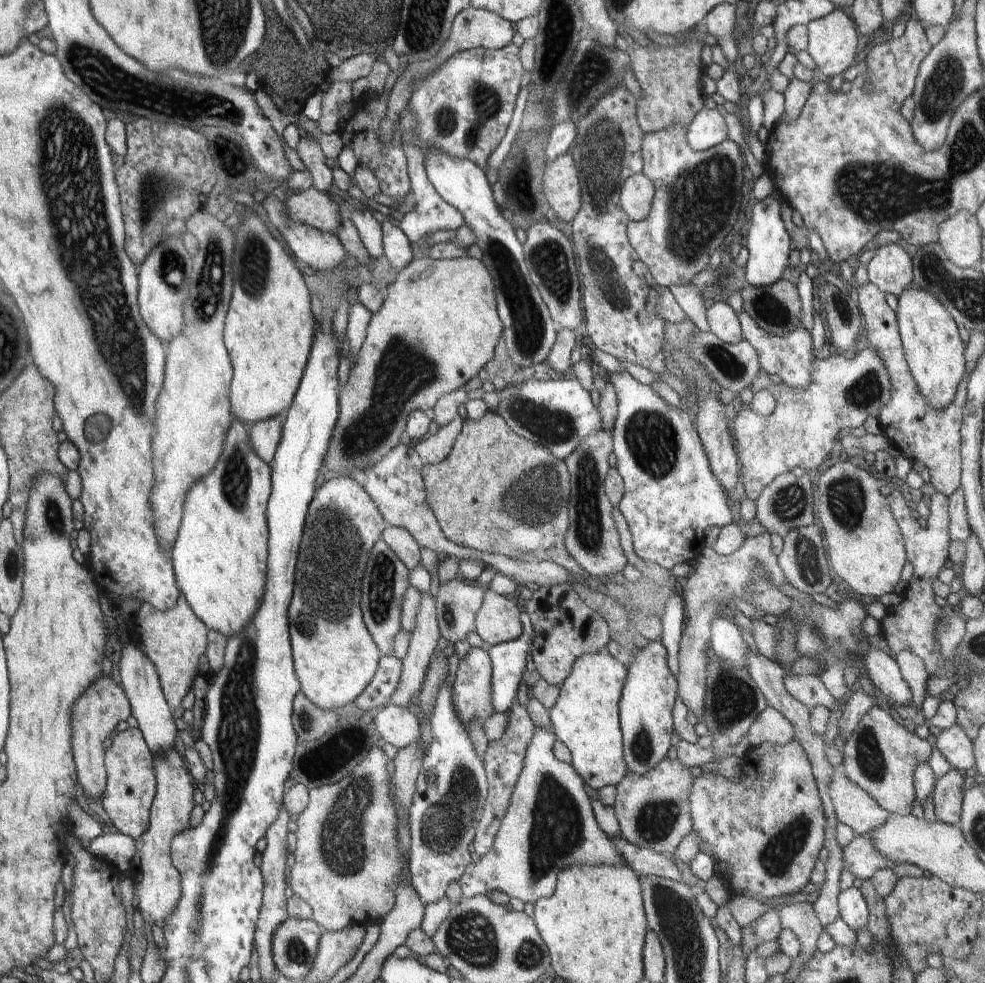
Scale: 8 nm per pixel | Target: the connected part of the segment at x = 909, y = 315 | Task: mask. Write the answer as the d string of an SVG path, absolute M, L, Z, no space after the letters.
M912 285L899 296L898 309L895 314L905 360L917 390L929 406L933 407L933 410L946 409L954 401L958 386L962 383L966 373L964 358L966 345L960 338L959 327L934 296Z

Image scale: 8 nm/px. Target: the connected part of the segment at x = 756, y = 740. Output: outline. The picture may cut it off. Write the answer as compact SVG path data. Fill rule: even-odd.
M766 706L765 710L748 730L748 741L751 747L758 747L763 743L786 745L795 739L790 722L782 717L773 707Z

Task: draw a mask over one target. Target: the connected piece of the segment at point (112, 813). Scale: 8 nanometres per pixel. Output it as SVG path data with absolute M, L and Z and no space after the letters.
M123 726L112 738L105 754L107 774L106 790L102 794L102 806L118 833L136 841L147 829L150 807L156 796L156 772L154 758L139 728Z

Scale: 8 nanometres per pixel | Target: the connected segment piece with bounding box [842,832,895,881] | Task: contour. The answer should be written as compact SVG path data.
M868 834L855 835L848 846L842 848L843 869L853 878L870 881L878 871L893 868L894 863L885 860L871 844Z

